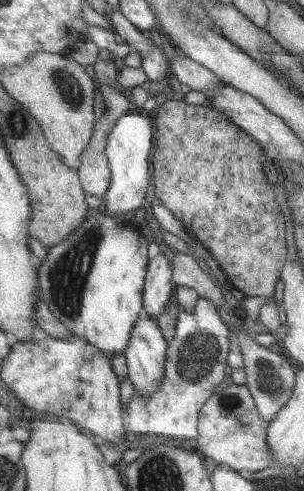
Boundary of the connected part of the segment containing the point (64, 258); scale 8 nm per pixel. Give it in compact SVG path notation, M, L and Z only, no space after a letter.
M93 210L87 216L87 222L71 234L65 242L47 250L47 260L39 264L41 278L41 298L51 306L53 314L79 338L89 340L93 346L101 348L111 360L115 354L125 352L133 340L133 330L145 314L145 284L149 276L147 248L149 232L139 222L133 222L135 216L125 220L115 220L103 210Z

